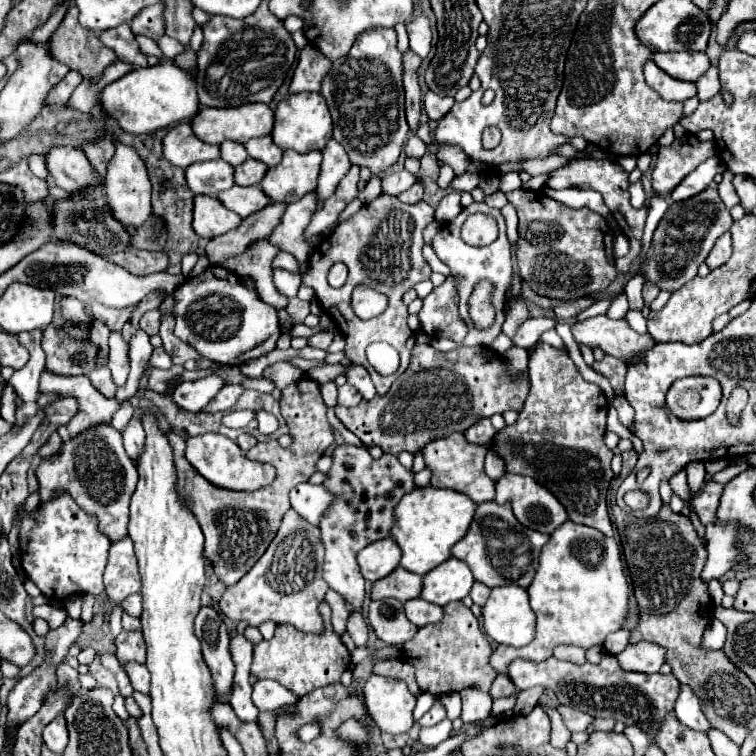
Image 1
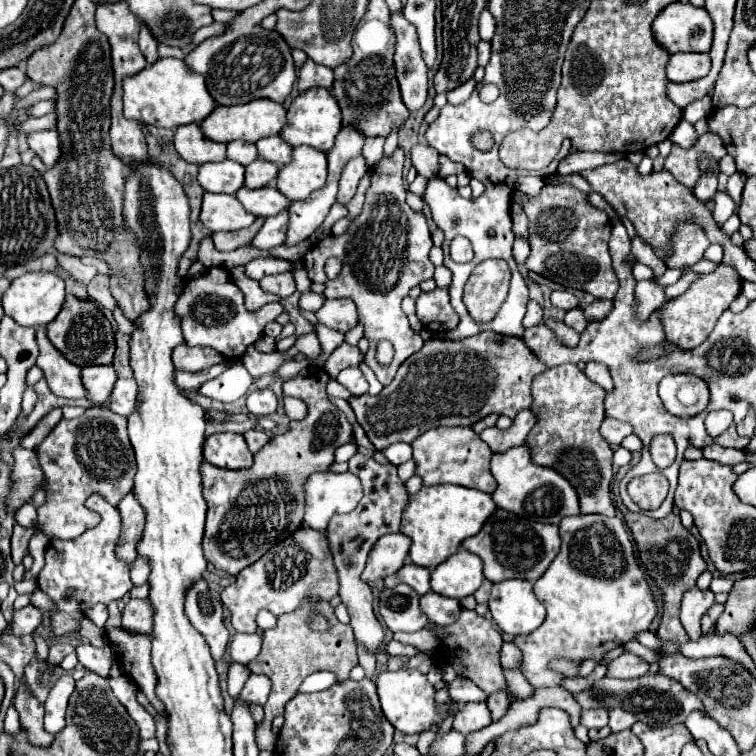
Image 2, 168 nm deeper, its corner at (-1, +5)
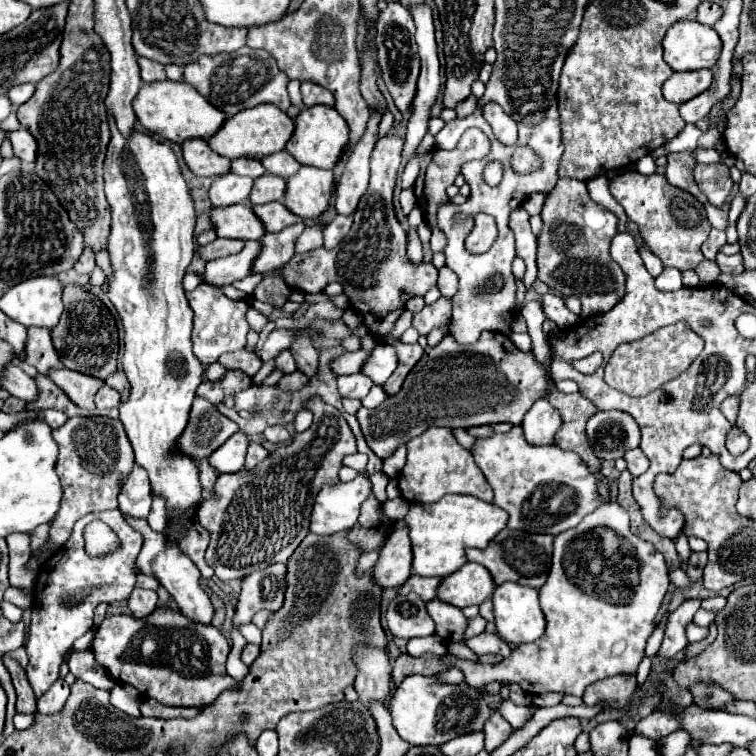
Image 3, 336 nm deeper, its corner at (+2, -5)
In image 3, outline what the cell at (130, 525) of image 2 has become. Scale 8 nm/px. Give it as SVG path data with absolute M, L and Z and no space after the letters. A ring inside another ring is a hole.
M133 467L119 493L119 509L125 519L147 519L151 511L149 477L141 467Z

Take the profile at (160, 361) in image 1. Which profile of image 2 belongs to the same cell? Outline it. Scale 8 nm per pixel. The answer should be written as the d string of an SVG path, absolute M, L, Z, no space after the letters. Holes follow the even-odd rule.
M118 379L110 393L110 409L118 415L128 417L128 413L132 413L132 409L136 407L136 395L138 389L134 379Z

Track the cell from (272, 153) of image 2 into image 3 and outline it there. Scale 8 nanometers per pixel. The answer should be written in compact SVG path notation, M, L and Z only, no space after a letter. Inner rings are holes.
M279 151L277 155L267 155L265 159L261 159L263 167L273 173L273 175L279 175L279 177L291 177L297 173L297 169L301 167L287 151Z

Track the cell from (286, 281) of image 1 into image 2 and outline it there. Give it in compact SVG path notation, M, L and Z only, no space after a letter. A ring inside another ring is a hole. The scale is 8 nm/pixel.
M258 257L252 259L250 263L244 265L244 273L250 279L262 279L266 275L274 275L274 273L284 273L292 267L290 261L278 259L278 257Z

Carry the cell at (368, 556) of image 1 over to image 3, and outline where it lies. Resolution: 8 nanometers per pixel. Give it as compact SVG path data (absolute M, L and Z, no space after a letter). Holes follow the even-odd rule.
M397 525L389 541L383 545L379 559L371 571L371 579L381 589L401 587L411 575L411 541L405 525Z

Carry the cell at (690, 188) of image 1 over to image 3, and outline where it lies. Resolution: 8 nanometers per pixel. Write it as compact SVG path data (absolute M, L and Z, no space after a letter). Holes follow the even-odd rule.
M709 201L703 207L707 211L707 219L709 219L711 227L715 227L715 229L725 229L727 227L727 213L723 209L719 209L717 205L713 205Z

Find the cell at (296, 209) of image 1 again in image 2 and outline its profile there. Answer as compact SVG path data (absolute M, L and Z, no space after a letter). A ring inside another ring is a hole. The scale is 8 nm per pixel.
M280 213L280 217L268 217L256 237L250 241L252 247L260 251L270 251L272 247L284 241L284 229L288 227L288 213Z

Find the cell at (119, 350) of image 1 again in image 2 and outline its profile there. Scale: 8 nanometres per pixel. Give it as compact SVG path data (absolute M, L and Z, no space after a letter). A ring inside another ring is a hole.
M97 274L88 285L87 292L89 299L93 302L96 300L95 303L98 306L114 310L118 304L111 294L109 276L107 275Z

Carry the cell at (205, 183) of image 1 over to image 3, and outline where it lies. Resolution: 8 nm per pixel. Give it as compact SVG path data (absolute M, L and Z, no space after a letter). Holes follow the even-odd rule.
M233 173L221 175L213 181L209 189L209 199L215 207L227 207L249 199L249 191L253 187L251 177L237 177Z

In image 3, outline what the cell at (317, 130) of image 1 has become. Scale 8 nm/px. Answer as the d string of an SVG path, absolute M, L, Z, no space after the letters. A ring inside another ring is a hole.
M313 105L305 107L297 117L295 117L295 131L293 139L287 143L287 151L301 163L301 165L313 165L319 169L333 169L343 155L343 149L349 139L349 127L345 119L327 105Z

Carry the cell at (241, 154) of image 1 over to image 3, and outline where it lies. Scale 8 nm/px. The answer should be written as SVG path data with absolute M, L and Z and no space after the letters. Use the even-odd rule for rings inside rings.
M233 159L231 161L231 171L235 175L247 175L251 179L257 179L257 177L265 175L265 169L263 169L259 159Z

